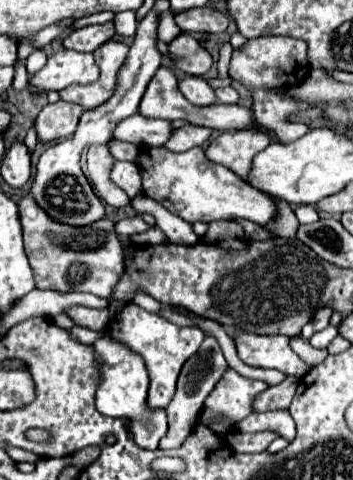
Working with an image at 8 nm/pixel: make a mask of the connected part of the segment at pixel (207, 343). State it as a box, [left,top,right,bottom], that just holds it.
[159,335,227,449]

